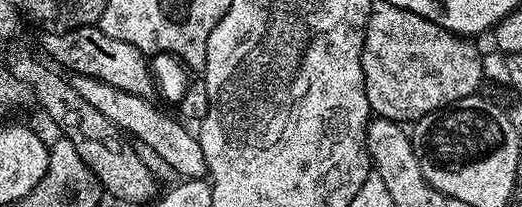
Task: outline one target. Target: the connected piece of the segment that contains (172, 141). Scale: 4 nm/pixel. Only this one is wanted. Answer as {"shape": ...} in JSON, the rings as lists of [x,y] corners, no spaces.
{"shape":[[[75,75],[70,78],[70,82],[77,95],[81,95],[81,99],[86,99],[91,106],[97,107],[97,111],[101,111],[105,119],[114,123],[116,130],[122,131],[139,145],[153,147],[153,151],[157,151],[157,155],[161,155],[161,159],[165,159],[165,163],[169,163],[169,167],[173,167],[180,178],[203,179],[208,176],[205,151],[201,151],[199,138],[192,130],[191,133],[187,130],[190,128],[178,116],[166,117],[152,104],[152,100],[138,97],[129,91],[121,91],[117,87],[109,87],[109,83],[101,83],[101,79]]]}

